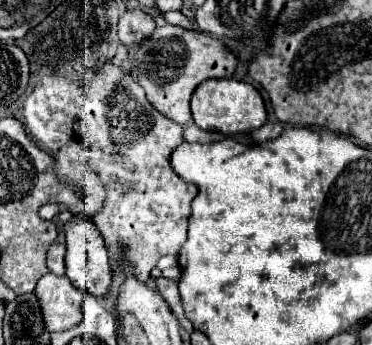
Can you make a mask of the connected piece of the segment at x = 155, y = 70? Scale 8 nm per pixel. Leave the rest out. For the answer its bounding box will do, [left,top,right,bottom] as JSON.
[122,25,238,125]

